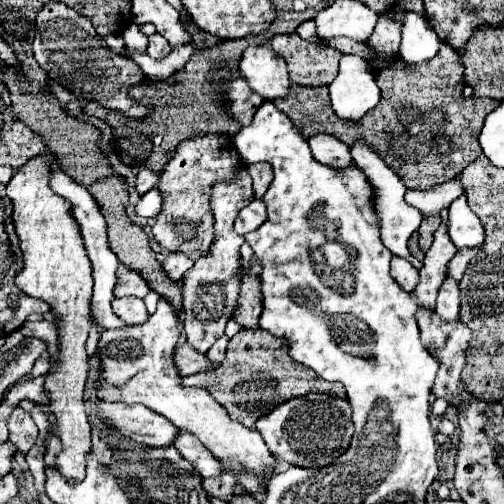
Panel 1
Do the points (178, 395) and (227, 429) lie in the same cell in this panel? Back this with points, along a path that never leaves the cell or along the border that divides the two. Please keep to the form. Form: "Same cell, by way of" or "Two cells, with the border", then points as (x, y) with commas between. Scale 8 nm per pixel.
Same cell, by way of (199, 415)

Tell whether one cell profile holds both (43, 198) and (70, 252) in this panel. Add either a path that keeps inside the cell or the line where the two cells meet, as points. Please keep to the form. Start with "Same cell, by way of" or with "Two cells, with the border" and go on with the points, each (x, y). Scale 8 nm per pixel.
Same cell, by way of (67, 237)

